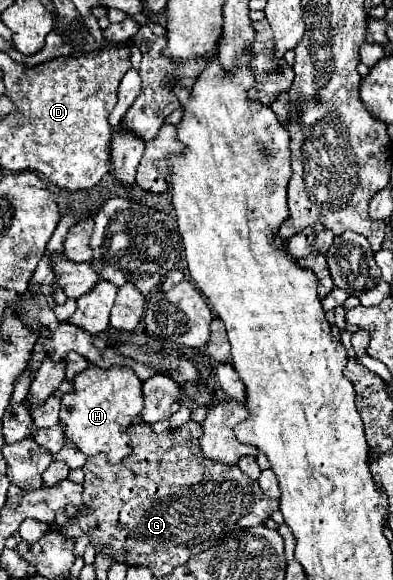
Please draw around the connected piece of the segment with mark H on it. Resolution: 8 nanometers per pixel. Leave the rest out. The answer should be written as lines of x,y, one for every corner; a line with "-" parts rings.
87,366
73,378
73,392
63,394
61,398
61,424
65,428
65,438
75,444
87,456
105,454
107,462
119,464
125,456
131,454
131,438
127,426
139,418
143,410
141,380
131,368
97,368

